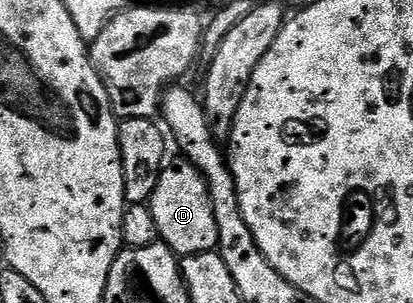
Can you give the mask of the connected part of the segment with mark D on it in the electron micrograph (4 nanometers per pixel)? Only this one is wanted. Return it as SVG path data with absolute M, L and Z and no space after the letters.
M185 160L177 161L171 161L162 167L156 192L152 192L148 203L152 220L156 220L159 239L179 256L217 251L216 212L212 212L208 184L192 163Z

